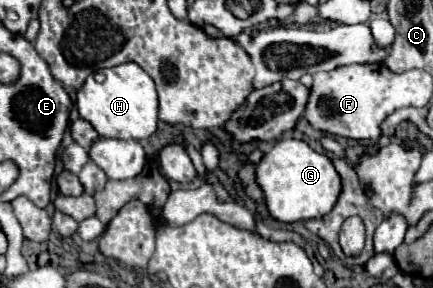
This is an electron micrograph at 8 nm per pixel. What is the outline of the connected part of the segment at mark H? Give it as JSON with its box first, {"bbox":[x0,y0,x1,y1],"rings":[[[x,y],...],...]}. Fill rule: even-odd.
{"bbox":[76,62,158,140],"rings":[[[134,62],[97,70],[89,75],[76,94],[76,108],[80,118],[90,122],[102,138],[142,140],[150,138],[156,132],[156,122],[158,122],[156,86],[152,78],[148,78],[148,74]],[[95,73],[102,74],[104,82],[96,82]]]}

